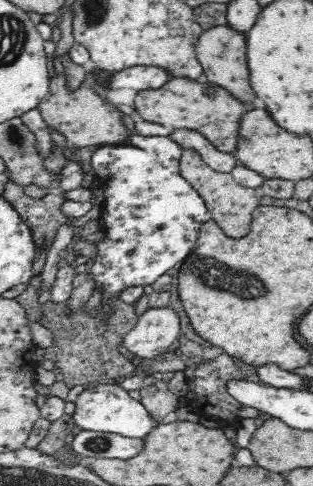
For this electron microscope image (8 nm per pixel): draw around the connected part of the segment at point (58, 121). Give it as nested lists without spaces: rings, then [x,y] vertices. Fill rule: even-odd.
[[[99,69],[93,73],[86,73],[86,77],[79,91],[68,93],[66,76],[55,76],[50,80],[49,94],[41,100],[38,110],[43,116],[46,123],[52,126],[54,131],[62,133],[69,145],[77,145],[80,148],[86,148],[87,145],[95,147],[105,145],[119,145],[127,139],[127,128],[120,120],[123,115],[121,111],[117,111],[115,106],[105,103],[101,98],[97,97],[91,90],[91,85],[95,84],[95,77],[99,77]]]

